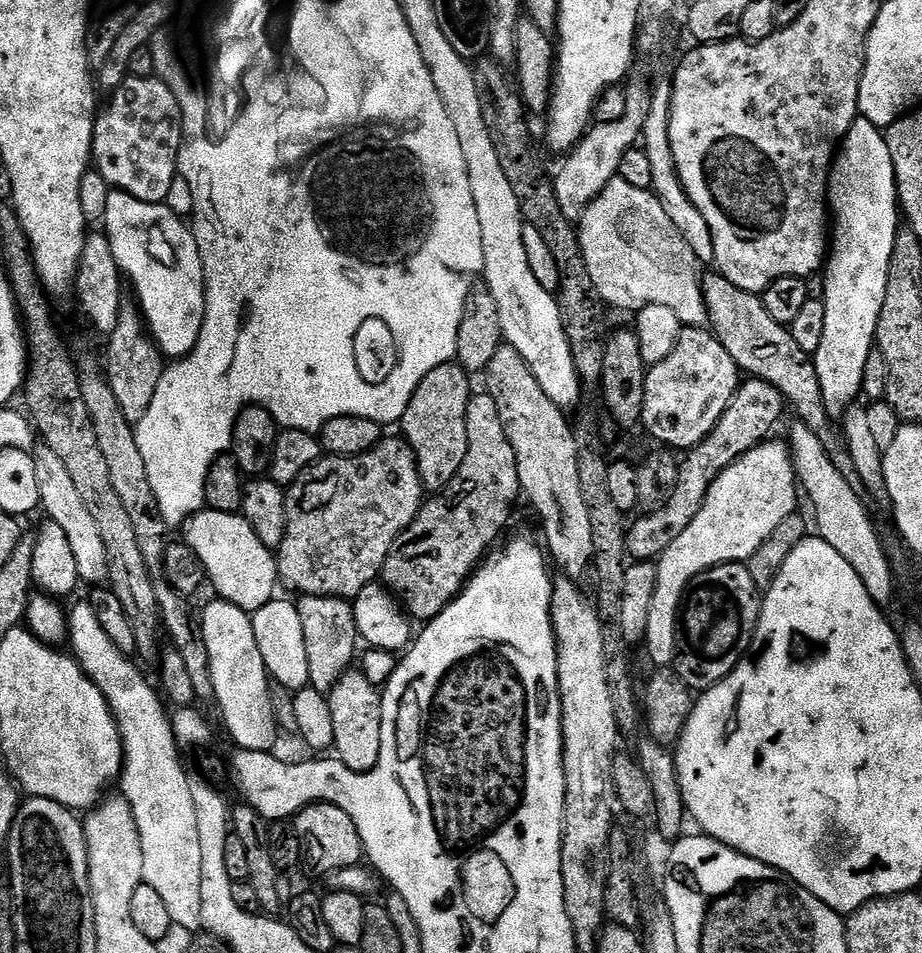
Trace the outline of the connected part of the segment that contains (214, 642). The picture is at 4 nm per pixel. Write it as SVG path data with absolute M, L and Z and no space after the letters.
M214 598L204 612L201 611L200 621L215 690L214 700L218 702L231 738L239 749L272 752L278 742L276 714L270 694L272 684L254 637L251 615L234 603Z

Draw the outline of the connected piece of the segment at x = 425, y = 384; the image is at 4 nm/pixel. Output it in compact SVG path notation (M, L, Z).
M449 362L430 370L426 378L416 388L416 393L406 406L402 421L403 439L412 445L416 453L416 465L420 471L420 481L429 493L439 494L451 484L468 449L466 414L468 403L472 401L474 389L469 373L459 364Z

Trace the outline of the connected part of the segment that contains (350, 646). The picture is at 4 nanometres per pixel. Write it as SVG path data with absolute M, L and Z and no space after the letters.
M300 596L295 606L298 618L302 618L302 634L306 634L306 658L310 662L308 683L327 694L353 667L358 645L355 607L338 596Z

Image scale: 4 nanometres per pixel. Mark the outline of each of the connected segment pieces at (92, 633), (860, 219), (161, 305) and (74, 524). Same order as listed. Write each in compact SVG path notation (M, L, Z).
M91 603L76 604L67 613L68 634L70 637L71 655L77 664L98 690L106 698L116 719L120 731L120 741L124 747L124 766L118 777L122 795L127 798L132 807L134 822L138 826L138 834L142 842L142 874L143 883L154 886L154 891L160 895L162 902L166 902L166 910L170 910L170 918L177 929L197 928L202 925L202 862L200 861L200 839L198 838L198 822L194 814L194 802L188 796L189 773L184 773L180 765L181 753L176 746L176 739L172 733L172 721L169 713L164 713L165 705L162 696L148 685L148 680L140 672L132 672L133 661L123 656L110 642L110 634L102 630L98 622L98 614L94 614Z
M857 118L852 129L844 137L832 165L828 178L830 216L834 227L830 232L830 255L823 269L824 276L824 325L822 342L814 354L818 370L818 382L822 386L824 399L852 400L861 395L864 386L864 371L874 351L878 318L886 302L890 262L896 249L898 229L902 224L902 212L896 194L896 167L890 158L890 146L885 133L863 118Z
M109 189L107 210L102 224L106 229L110 250L114 254L121 273L126 277L127 283L128 280L132 283L132 288L140 299L139 311L142 316L144 311L143 319L146 321L147 331L156 347L168 358L188 356L198 342L206 306L204 267L198 250L198 242L194 238L191 227L181 217L176 216L165 203L142 202L133 196L126 196L120 189Z
M43 442L37 443L34 448L36 473L38 474L38 494L43 511L47 519L58 522L70 542L70 550L74 550L74 558L78 561L78 574L81 581L88 586L100 586L107 581L108 563L106 562L106 546L102 546L102 537L98 535L98 526L94 518L90 518L90 510L82 503L70 473L62 463L62 458L50 450L50 446Z

